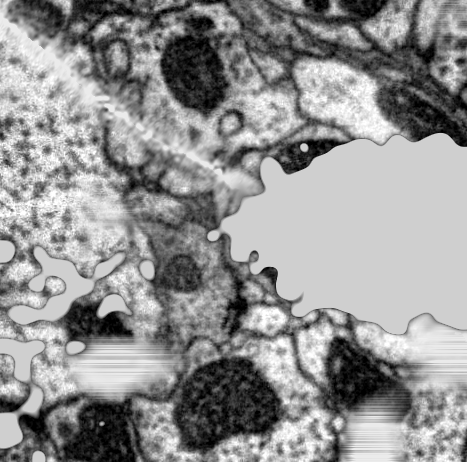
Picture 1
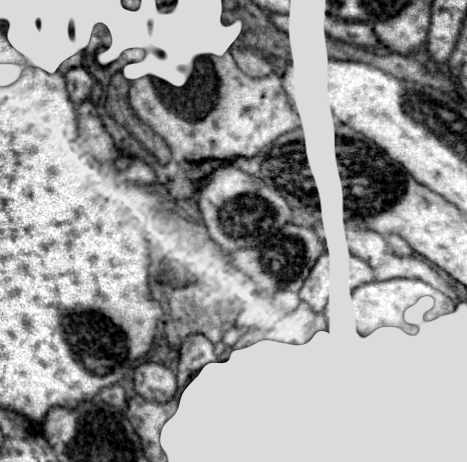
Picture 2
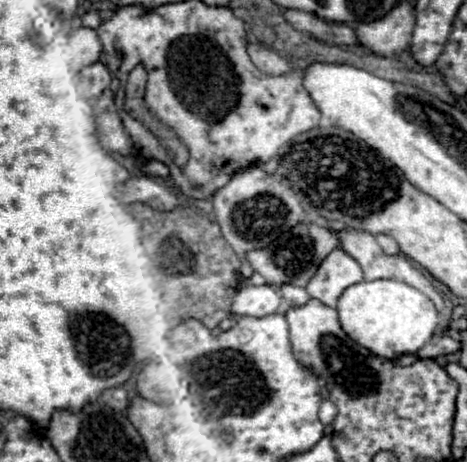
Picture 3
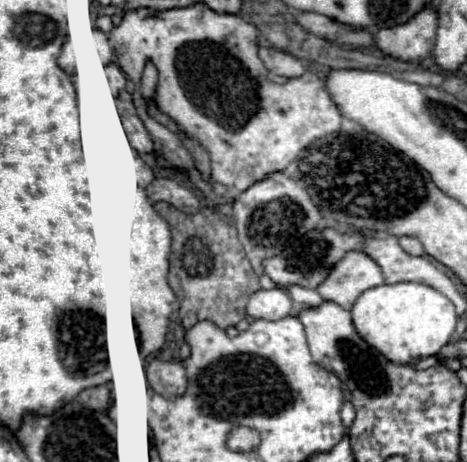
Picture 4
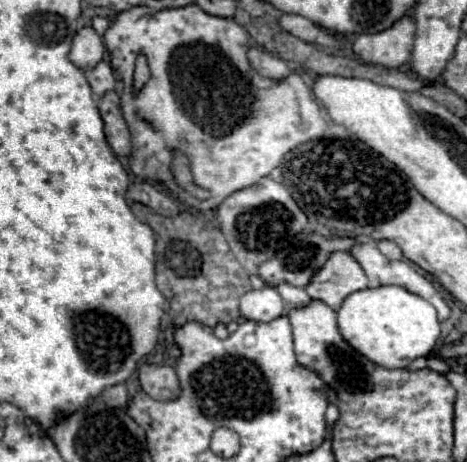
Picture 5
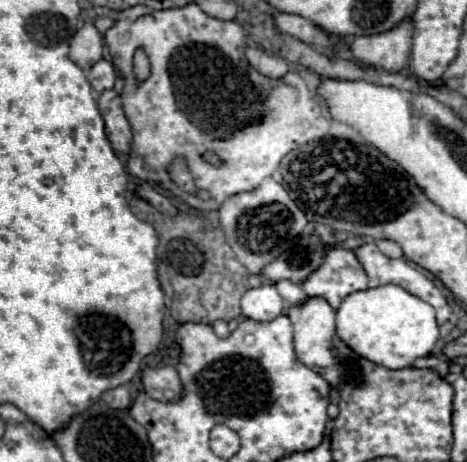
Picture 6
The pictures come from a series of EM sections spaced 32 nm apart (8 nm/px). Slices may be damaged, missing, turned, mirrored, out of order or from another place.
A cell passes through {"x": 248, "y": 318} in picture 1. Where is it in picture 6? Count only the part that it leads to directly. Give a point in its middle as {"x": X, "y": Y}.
{"x": 266, "y": 303}

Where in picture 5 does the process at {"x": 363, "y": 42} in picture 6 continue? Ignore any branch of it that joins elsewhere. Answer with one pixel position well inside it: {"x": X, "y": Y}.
{"x": 391, "y": 49}

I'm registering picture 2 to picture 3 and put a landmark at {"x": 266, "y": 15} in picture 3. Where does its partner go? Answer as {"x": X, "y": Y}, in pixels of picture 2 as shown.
{"x": 248, "y": 17}

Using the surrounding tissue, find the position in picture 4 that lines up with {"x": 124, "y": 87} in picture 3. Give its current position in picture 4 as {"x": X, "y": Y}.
{"x": 139, "y": 91}

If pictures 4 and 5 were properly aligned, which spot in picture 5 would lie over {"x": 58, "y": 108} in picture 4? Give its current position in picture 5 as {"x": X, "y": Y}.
{"x": 75, "y": 104}

